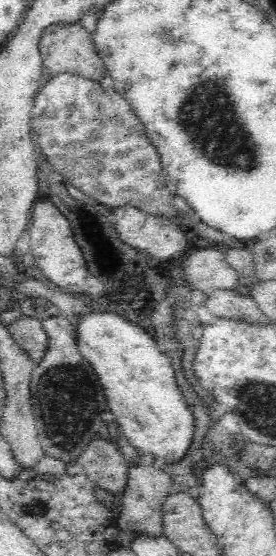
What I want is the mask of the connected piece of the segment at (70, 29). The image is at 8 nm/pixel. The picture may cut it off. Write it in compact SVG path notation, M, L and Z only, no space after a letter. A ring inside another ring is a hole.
M60 21L59 24L48 25L43 30L39 48L43 68L49 70L52 76L55 76L57 72L68 70L82 73L83 76L90 77L91 80L101 81L109 74L103 64L103 59L97 56L98 52L92 39L92 33L83 28L79 21Z

